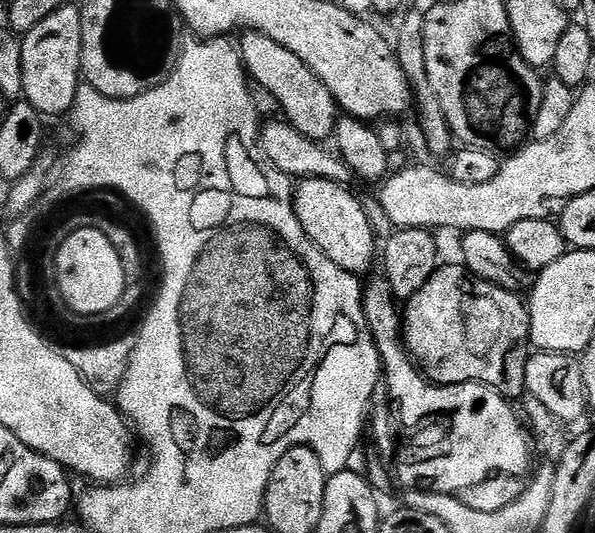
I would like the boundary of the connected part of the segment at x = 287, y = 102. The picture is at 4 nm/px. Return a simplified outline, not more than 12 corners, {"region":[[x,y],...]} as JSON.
{"region":[[251,30],[248,77],[312,142],[332,139],[339,107],[295,52]]}

